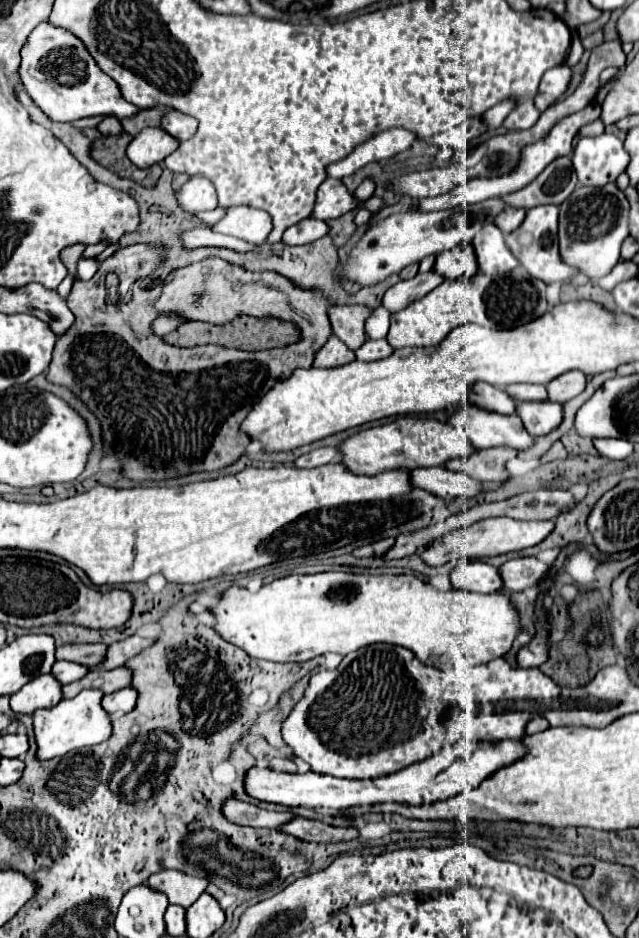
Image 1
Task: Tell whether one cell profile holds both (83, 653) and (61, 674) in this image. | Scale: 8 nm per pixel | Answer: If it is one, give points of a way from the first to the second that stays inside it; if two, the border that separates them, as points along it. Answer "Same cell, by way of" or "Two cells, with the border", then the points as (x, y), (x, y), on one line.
Two cells, with the border (56, 661), (78, 662), (79, 664), (90, 667)

